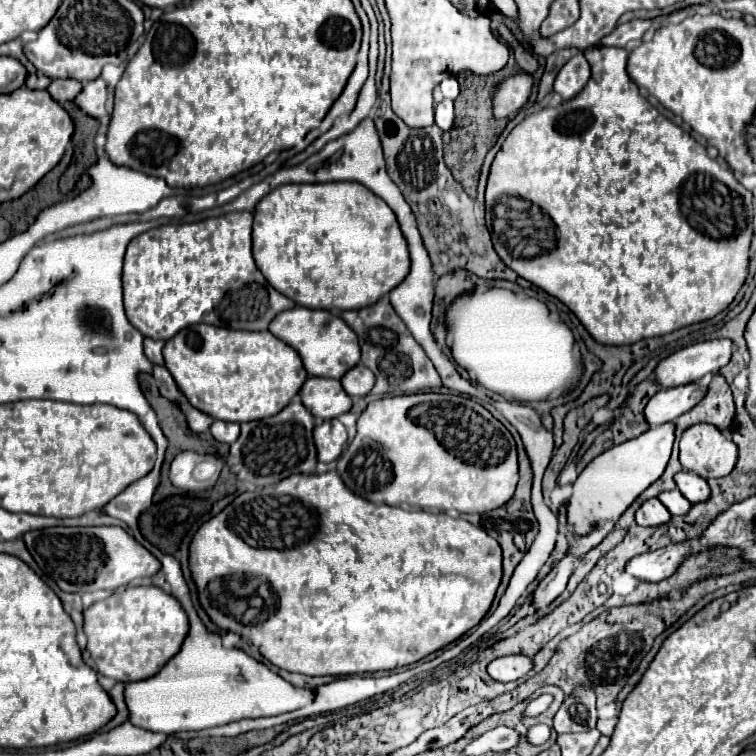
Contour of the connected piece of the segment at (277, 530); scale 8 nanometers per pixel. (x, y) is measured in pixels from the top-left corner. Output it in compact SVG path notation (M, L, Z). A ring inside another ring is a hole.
M326 471L322 475L298 473L296 477L286 477L276 485L240 493L232 503L228 503L218 515L200 525L200 529L194 533L188 547L188 565L192 579L196 583L198 601L206 611L206 615L212 619L212 623L216 623L224 631L234 631L242 637L248 637L252 645L258 647L262 657L266 657L272 665L302 675L354 675L354 673L388 671L416 663L426 655L456 641L472 627L476 627L480 619L488 613L496 589L500 585L502 549L496 539L492 539L480 527L468 523L462 518L462 513L456 510L428 513L428 511L404 511L400 507L390 505L372 505L370 501L364 501L362 497L350 493L350 489L342 483L336 471Z

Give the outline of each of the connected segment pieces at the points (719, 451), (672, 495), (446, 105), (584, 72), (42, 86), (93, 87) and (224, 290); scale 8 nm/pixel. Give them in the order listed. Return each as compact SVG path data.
M696 423L688 427L680 437L680 463L686 471L692 471L704 479L728 475L738 459L738 447L732 439L724 437L722 431L710 423Z
M674 489L674 491L664 491L664 493L658 495L658 499L666 505L666 509L668 509L672 515L684 515L684 513L692 507L692 503L688 503L686 497L684 497L678 489Z
M444 99L434 107L434 123L442 129L448 131L454 125L454 101L452 99Z
M580 53L576 57L572 57L558 73L556 81L554 81L554 91L562 95L564 101L572 99L574 95L578 95L584 85L590 79L590 65L586 61L586 57Z
M42 73L28 75L25 85L32 90L45 90L48 87L48 77L44 77Z
M96 79L96 81L88 81L86 83L86 89L82 87L82 91L76 95L74 103L78 105L78 109L86 111L86 115L90 117L102 117L106 115L106 99L108 99L108 93L106 93L106 83L104 79Z
M238 211L196 223L162 225L132 239L124 257L124 309L128 321L150 339L168 341L180 329L194 323L216 327L266 331L272 317L284 309L292 309L292 301L278 293L258 271L252 259L252 213Z

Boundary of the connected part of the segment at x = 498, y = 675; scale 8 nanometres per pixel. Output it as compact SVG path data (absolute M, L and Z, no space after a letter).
M504 655L488 663L488 675L496 681L516 681L532 669L532 659L524 655Z

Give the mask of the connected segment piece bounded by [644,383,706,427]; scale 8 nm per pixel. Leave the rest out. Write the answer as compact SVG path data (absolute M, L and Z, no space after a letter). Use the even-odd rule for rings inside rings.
M696 383L674 389L660 389L656 395L650 397L648 405L644 407L644 417L650 427L670 423L688 409L692 409L700 401L700 397L704 397L704 393L706 387L698 387Z

